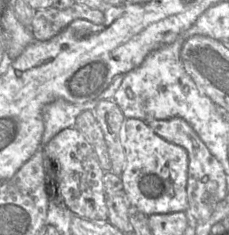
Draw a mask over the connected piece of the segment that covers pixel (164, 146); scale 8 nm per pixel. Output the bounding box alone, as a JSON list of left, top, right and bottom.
[120,118,189,216]

